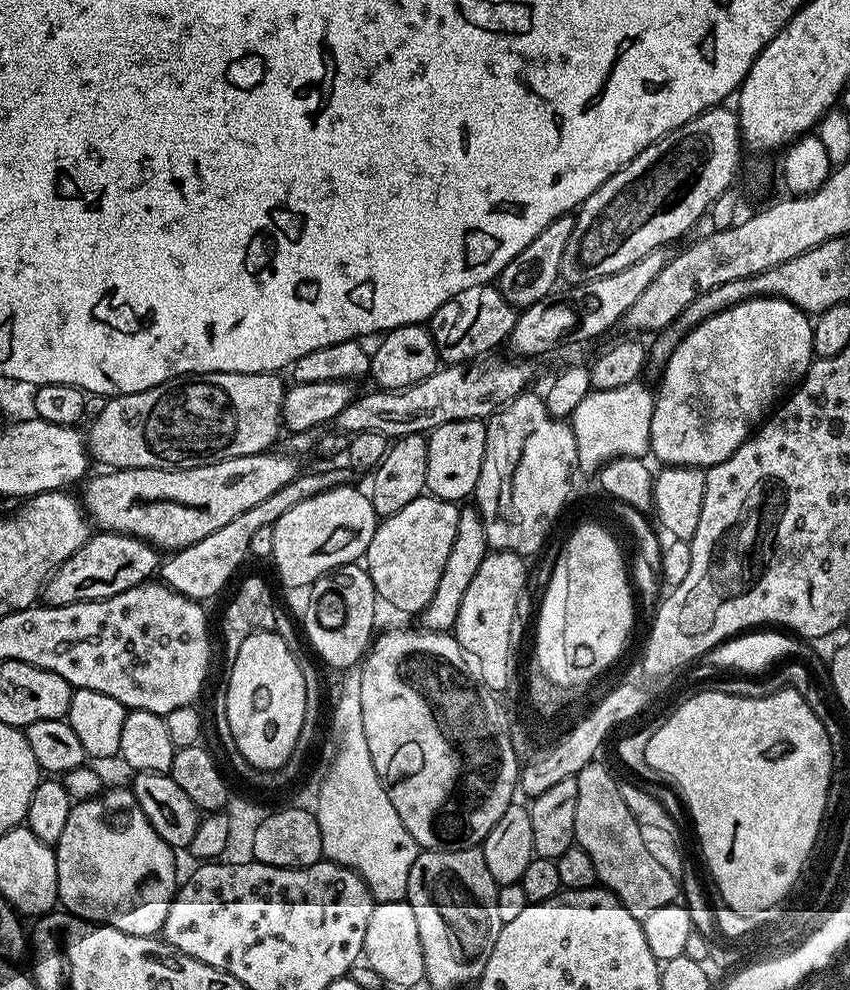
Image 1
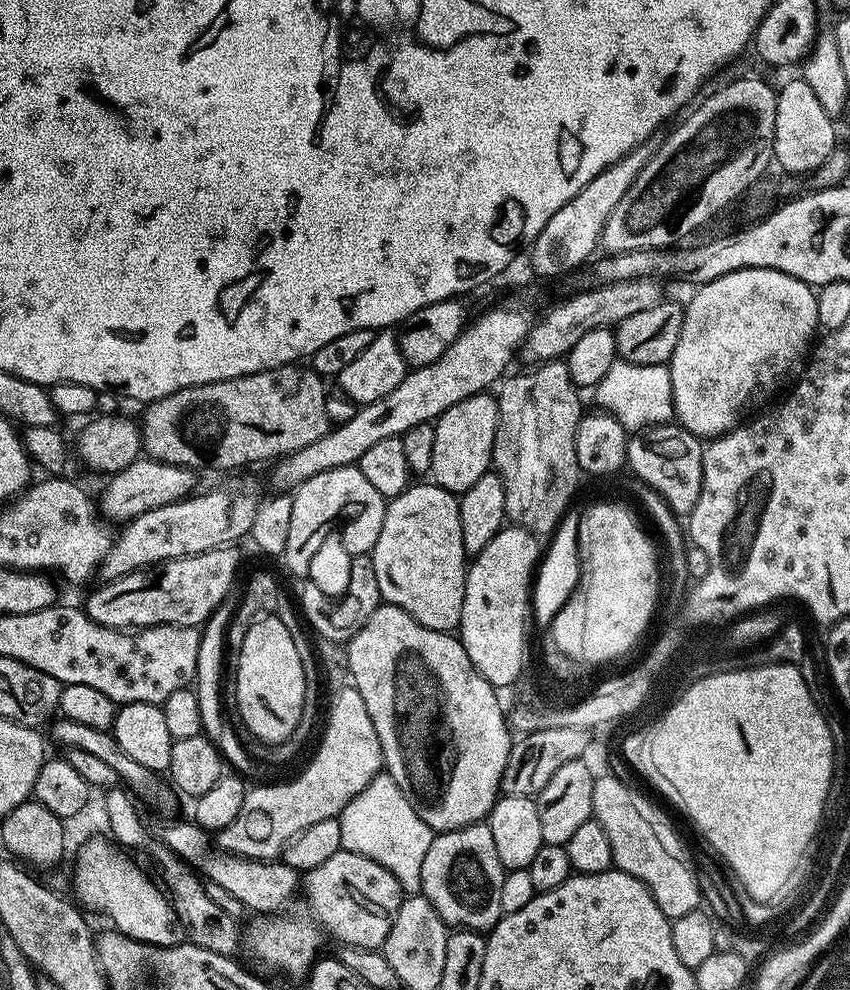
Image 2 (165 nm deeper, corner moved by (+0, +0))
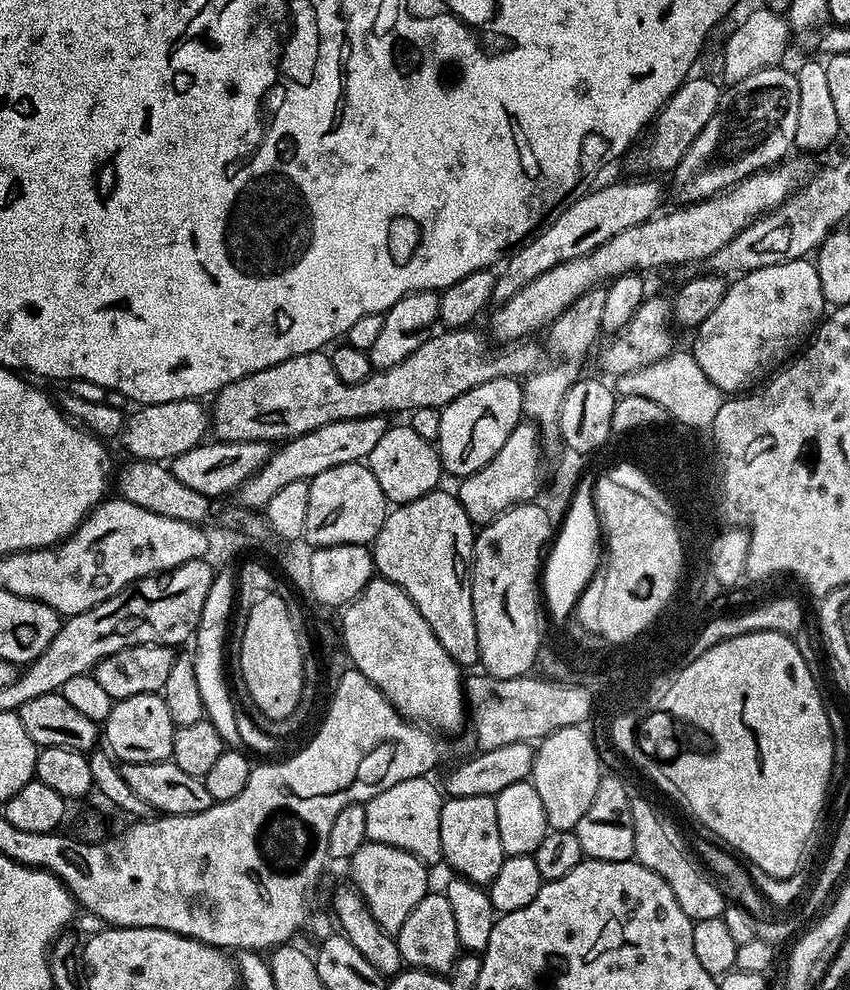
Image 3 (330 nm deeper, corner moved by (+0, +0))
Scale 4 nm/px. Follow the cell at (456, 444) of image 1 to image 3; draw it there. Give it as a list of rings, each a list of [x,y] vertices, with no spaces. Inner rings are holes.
[[[503,376],[482,382],[482,386],[474,386],[474,390],[466,390],[466,394],[440,409],[438,438],[434,443],[440,454],[441,469],[455,478],[482,470],[482,466],[502,450],[506,438],[522,423],[523,416],[524,389],[519,379]]]

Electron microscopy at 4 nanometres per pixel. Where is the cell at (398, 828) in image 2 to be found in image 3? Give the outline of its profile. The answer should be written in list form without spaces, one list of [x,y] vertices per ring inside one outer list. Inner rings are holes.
[[[427,777],[418,779],[407,779],[392,786],[389,790],[378,794],[374,799],[367,801],[366,832],[368,840],[376,844],[389,844],[393,848],[404,849],[414,854],[421,861],[429,866],[441,863],[441,806],[444,798],[441,789],[430,782]]]

